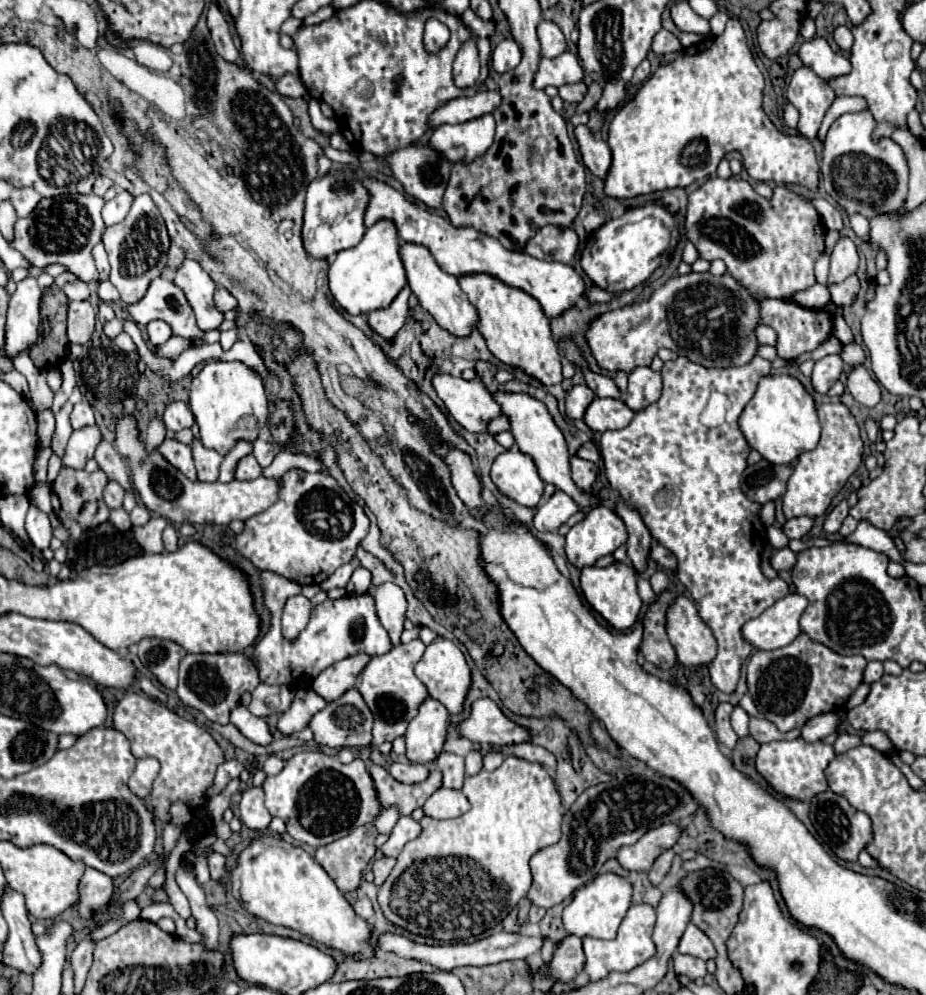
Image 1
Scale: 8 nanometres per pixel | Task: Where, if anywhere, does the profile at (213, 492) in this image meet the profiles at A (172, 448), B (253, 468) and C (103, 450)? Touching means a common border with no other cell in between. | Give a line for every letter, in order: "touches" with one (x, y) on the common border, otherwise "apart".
A: touches (175, 467)
B: touches (248, 479)
C: touches (127, 467)

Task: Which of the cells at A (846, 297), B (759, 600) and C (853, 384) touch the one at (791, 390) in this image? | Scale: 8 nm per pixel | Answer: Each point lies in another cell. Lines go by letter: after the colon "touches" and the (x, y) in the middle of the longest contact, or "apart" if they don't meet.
A: apart
B: touches (743, 409)
C: apart

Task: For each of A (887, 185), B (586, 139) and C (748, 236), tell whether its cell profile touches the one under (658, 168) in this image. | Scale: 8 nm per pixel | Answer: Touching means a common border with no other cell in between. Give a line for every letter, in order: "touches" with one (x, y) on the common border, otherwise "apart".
A: touches (819, 173)
B: touches (610, 159)
C: touches (784, 185)

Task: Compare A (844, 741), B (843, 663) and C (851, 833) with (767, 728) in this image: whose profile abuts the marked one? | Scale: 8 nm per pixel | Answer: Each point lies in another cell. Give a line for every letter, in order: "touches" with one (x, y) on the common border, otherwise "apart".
A: apart
B: touches (777, 727)
C: apart

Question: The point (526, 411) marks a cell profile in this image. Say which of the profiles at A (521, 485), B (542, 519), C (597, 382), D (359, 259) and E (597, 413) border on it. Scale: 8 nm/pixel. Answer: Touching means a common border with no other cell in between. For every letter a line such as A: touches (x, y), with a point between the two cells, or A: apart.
A: touches (533, 461)
B: touches (569, 495)
C: apart
D: apart
E: apart

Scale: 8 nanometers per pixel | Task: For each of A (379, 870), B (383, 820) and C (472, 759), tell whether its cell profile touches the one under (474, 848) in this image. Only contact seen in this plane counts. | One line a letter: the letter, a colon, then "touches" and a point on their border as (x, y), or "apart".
A: touches (390, 873)
B: apart
C: touches (475, 773)

